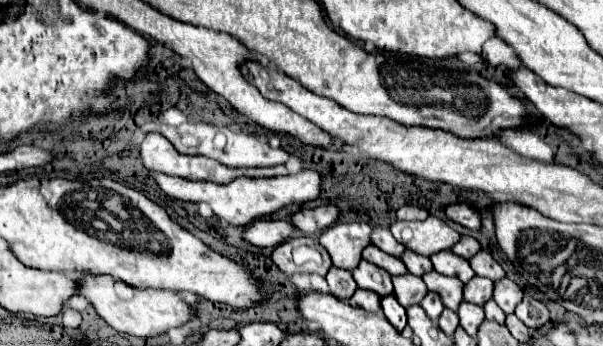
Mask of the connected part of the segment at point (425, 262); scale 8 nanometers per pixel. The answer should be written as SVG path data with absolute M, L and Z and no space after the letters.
M406 250L406 254L402 254L402 262L406 264L408 272L414 274L414 276L422 276L422 274L428 274L430 270L434 270L430 258L420 256L420 254L414 254L410 250Z

